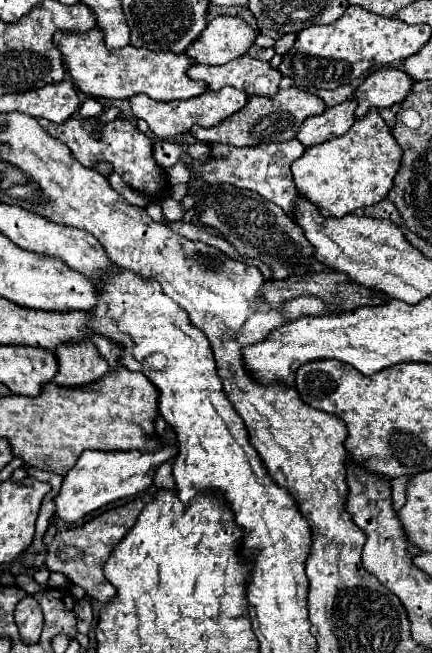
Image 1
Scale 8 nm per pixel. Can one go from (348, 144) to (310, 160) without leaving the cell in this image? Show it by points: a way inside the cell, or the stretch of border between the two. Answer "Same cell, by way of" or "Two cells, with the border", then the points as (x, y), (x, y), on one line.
Same cell, by way of (334, 146), (314, 161)

